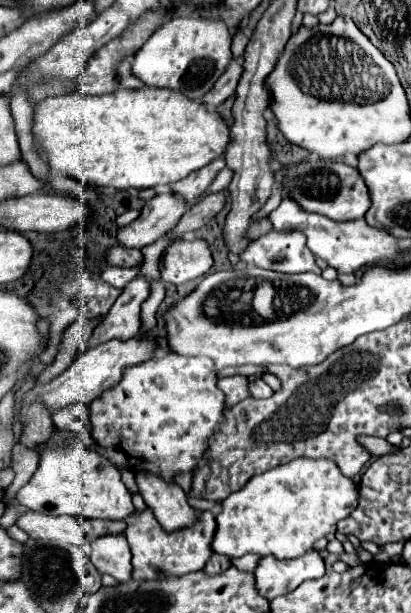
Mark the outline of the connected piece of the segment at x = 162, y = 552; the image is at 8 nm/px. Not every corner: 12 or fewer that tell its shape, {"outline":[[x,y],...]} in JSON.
{"outline":[[150,509],[124,531],[138,581],[204,569],[216,521],[166,533]]}

